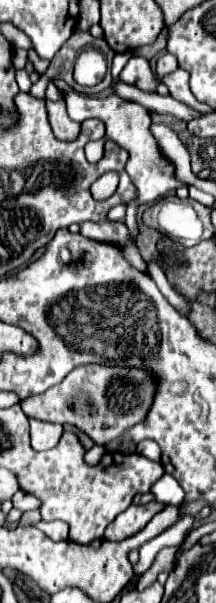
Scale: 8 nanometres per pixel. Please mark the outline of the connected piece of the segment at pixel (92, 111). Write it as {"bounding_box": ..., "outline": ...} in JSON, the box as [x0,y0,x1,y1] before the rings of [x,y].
{"bounding_box":[63,89,189,233],"outline":[[[73,89],[69,91],[63,91],[63,99],[67,103],[67,113],[73,121],[79,121],[83,123],[85,119],[91,119],[91,117],[97,117],[105,123],[107,127],[107,139],[111,139],[113,143],[125,147],[129,151],[129,161],[127,161],[127,173],[133,181],[133,185],[137,185],[137,201],[135,203],[129,203],[127,205],[127,217],[125,217],[125,225],[129,225],[131,233],[135,233],[135,213],[137,213],[137,207],[143,205],[143,203],[153,203],[153,201],[159,201],[163,197],[167,197],[171,191],[179,189],[179,187],[189,187],[187,183],[179,181],[175,177],[175,167],[173,163],[161,153],[161,147],[157,143],[157,139],[153,137],[151,133],[151,113],[139,105],[139,103],[133,103],[133,101],[127,101],[119,95],[109,95],[109,97],[87,97],[83,93],[77,93]]]}

